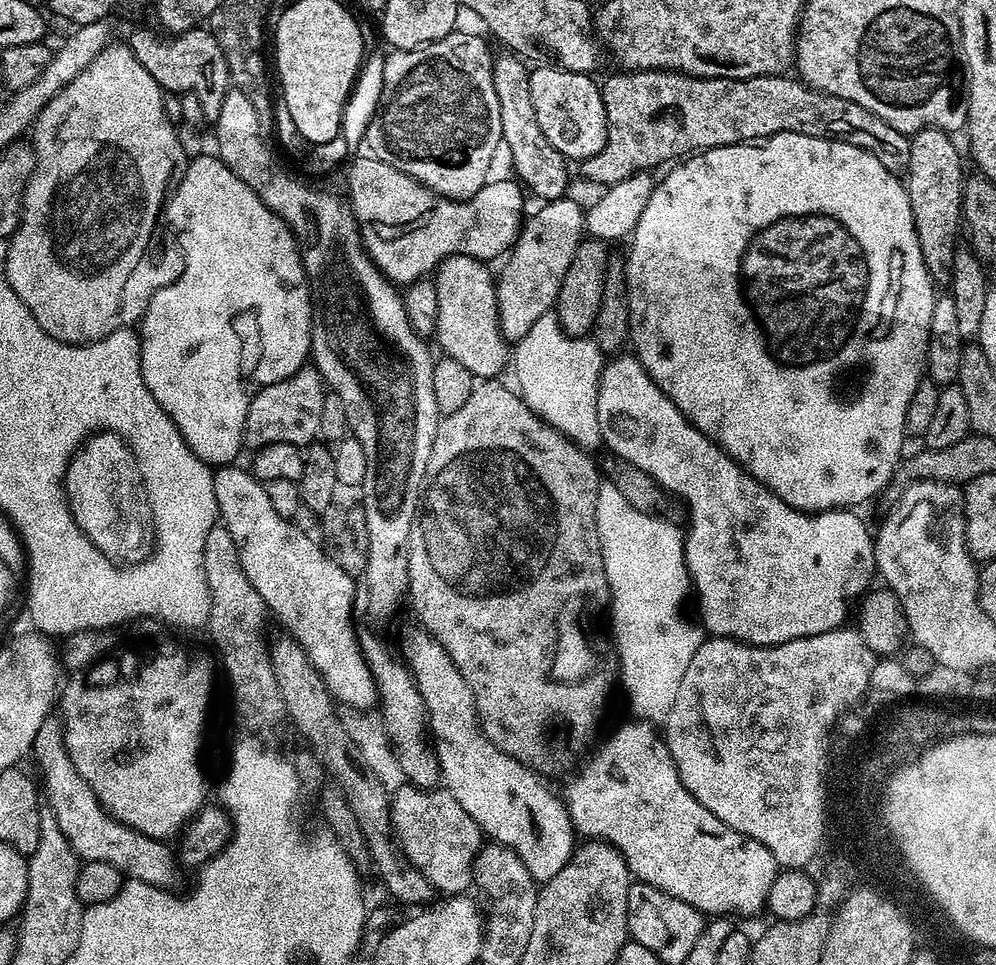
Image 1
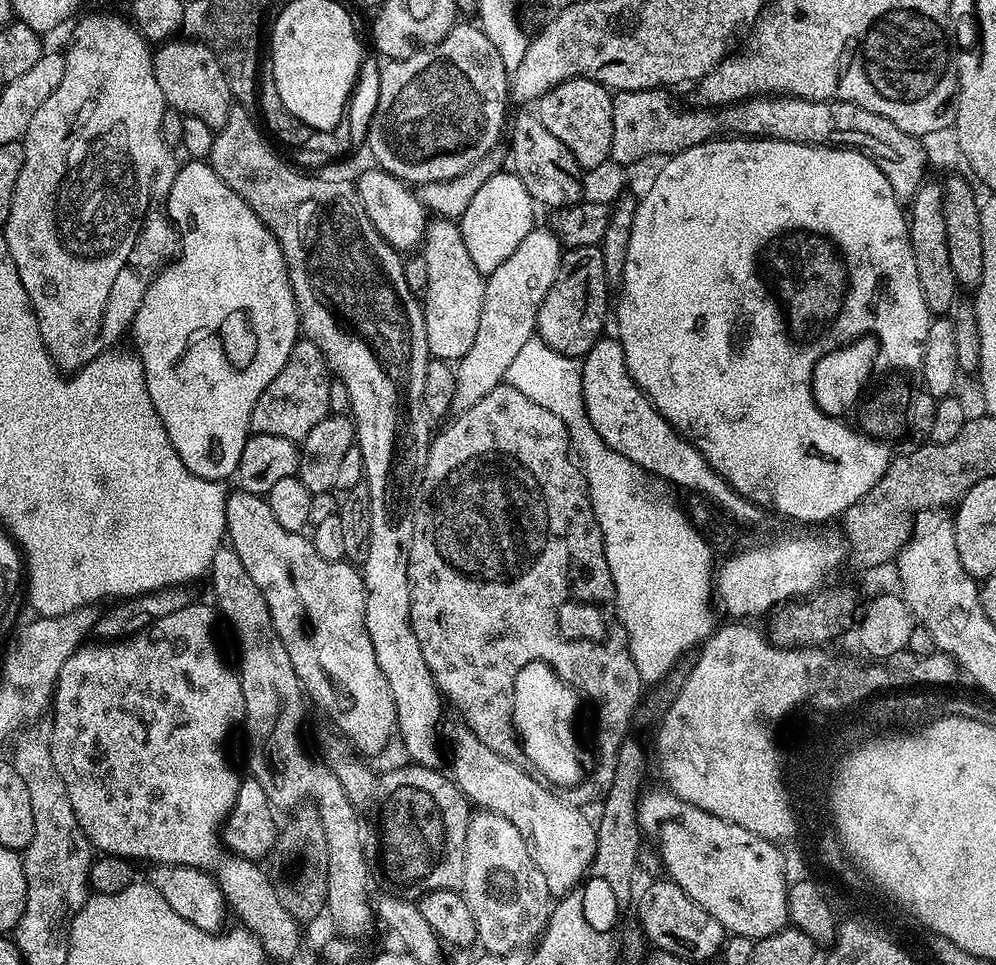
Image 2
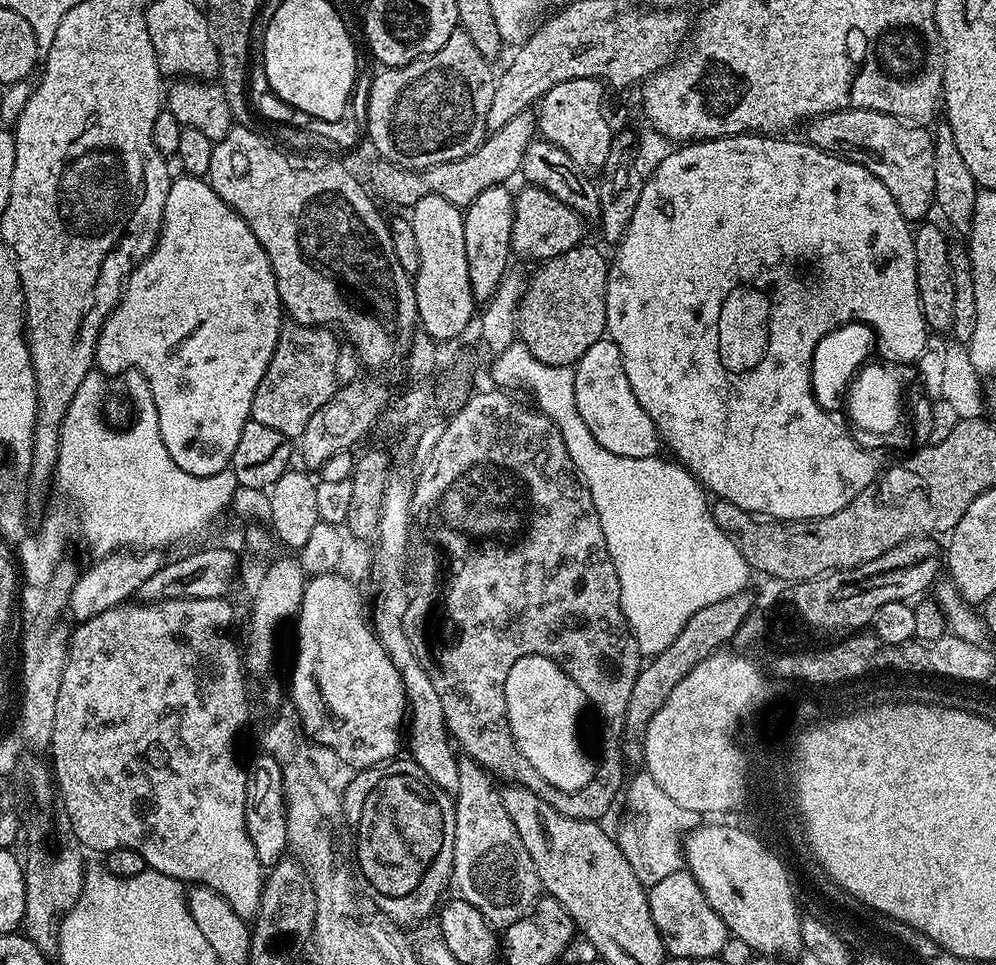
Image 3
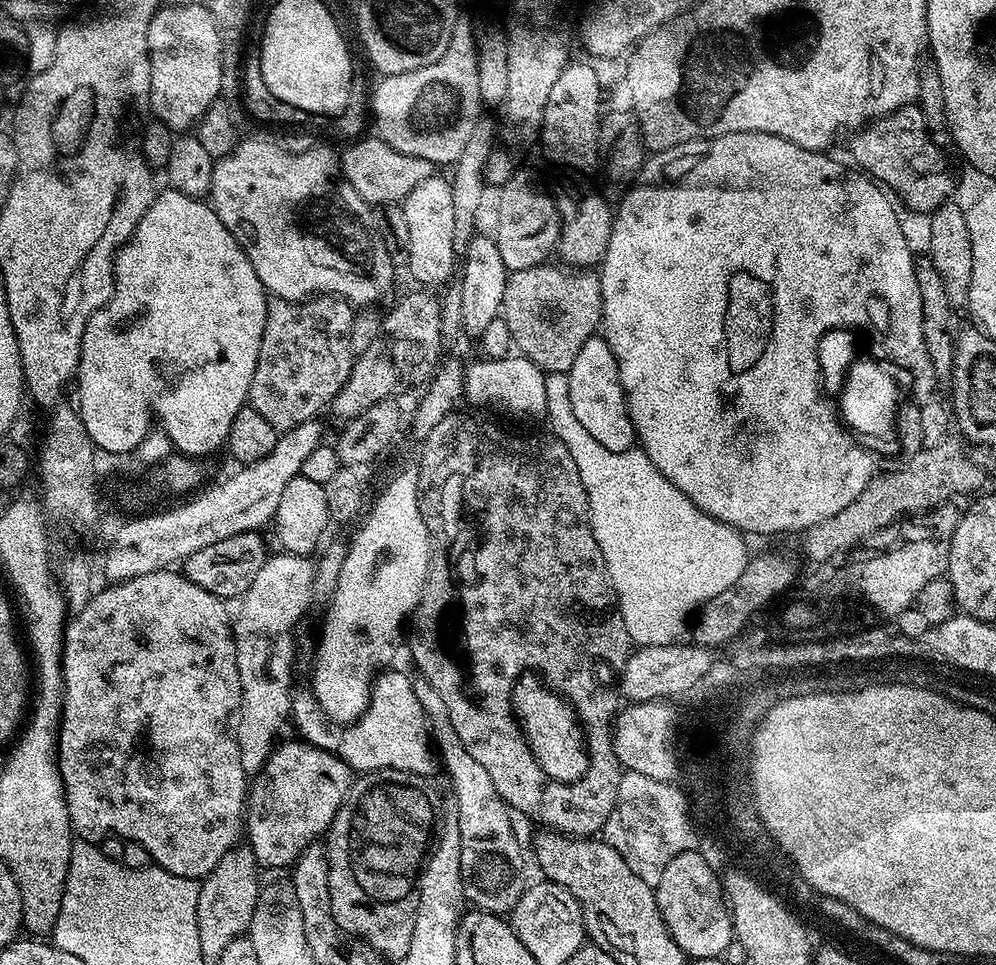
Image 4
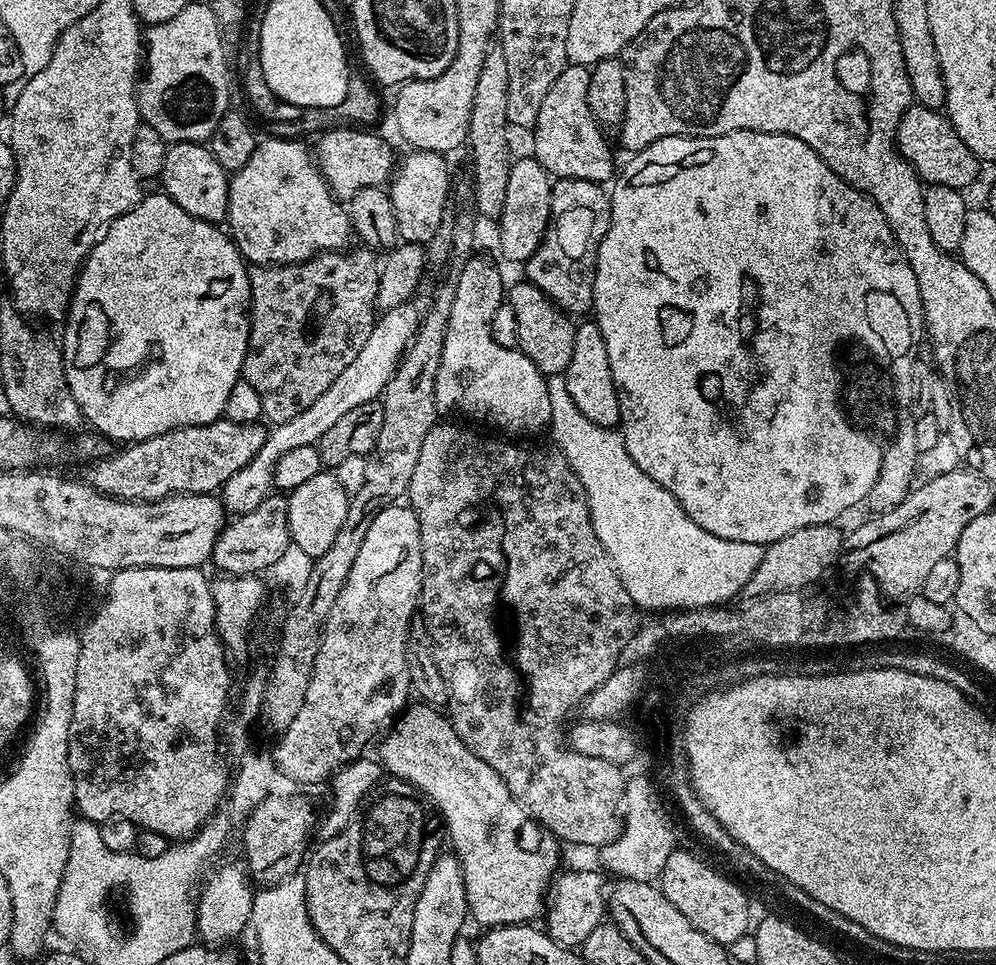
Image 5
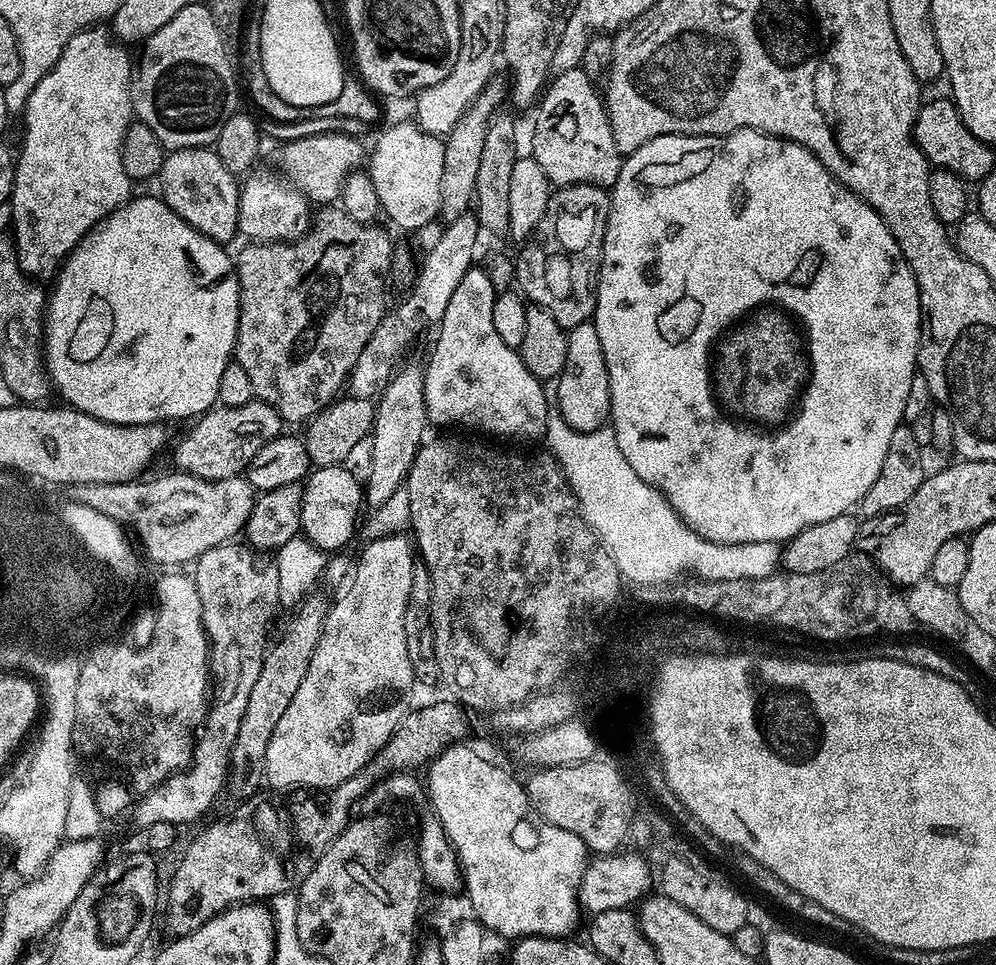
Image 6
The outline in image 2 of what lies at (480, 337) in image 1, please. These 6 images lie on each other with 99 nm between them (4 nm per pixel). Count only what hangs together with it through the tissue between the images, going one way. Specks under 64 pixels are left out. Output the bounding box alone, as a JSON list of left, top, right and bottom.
[422,218,485,362]

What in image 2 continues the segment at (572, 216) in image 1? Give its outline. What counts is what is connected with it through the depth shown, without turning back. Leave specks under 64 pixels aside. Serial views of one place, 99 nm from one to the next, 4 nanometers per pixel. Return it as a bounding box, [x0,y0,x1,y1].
[454,227,564,411]

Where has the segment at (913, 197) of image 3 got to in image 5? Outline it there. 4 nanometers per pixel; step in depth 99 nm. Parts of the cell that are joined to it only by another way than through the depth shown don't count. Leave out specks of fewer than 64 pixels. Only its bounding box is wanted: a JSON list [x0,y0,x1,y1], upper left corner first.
[896,103,980,190]

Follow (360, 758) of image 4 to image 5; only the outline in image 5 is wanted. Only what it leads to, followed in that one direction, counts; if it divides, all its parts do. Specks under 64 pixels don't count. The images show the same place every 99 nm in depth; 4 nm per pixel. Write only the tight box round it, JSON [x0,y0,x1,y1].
[378,702,561,929]

